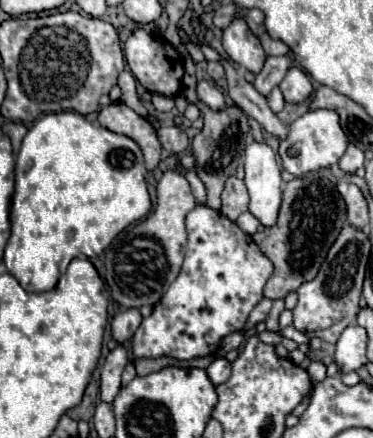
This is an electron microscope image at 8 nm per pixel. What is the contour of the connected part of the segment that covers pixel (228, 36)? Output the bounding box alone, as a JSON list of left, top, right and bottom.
[222,17,266,75]

